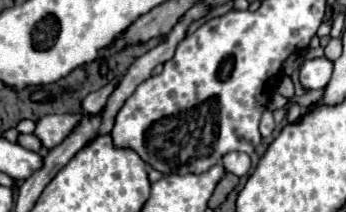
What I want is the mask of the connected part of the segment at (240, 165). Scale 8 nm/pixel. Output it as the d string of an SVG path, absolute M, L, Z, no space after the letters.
M229 152L227 156L223 156L221 160L223 168L235 176L245 176L251 168L251 160L245 152Z

